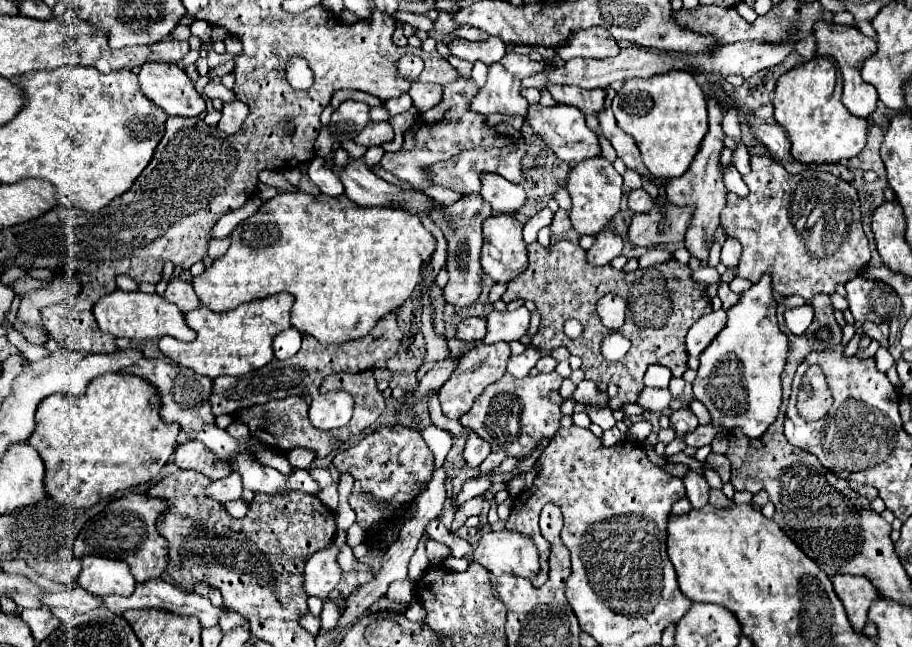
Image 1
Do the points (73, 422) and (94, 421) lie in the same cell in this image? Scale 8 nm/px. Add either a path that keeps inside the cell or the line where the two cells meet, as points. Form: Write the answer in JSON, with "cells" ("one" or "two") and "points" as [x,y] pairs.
{"cells":"one","points":[[82,427]]}

